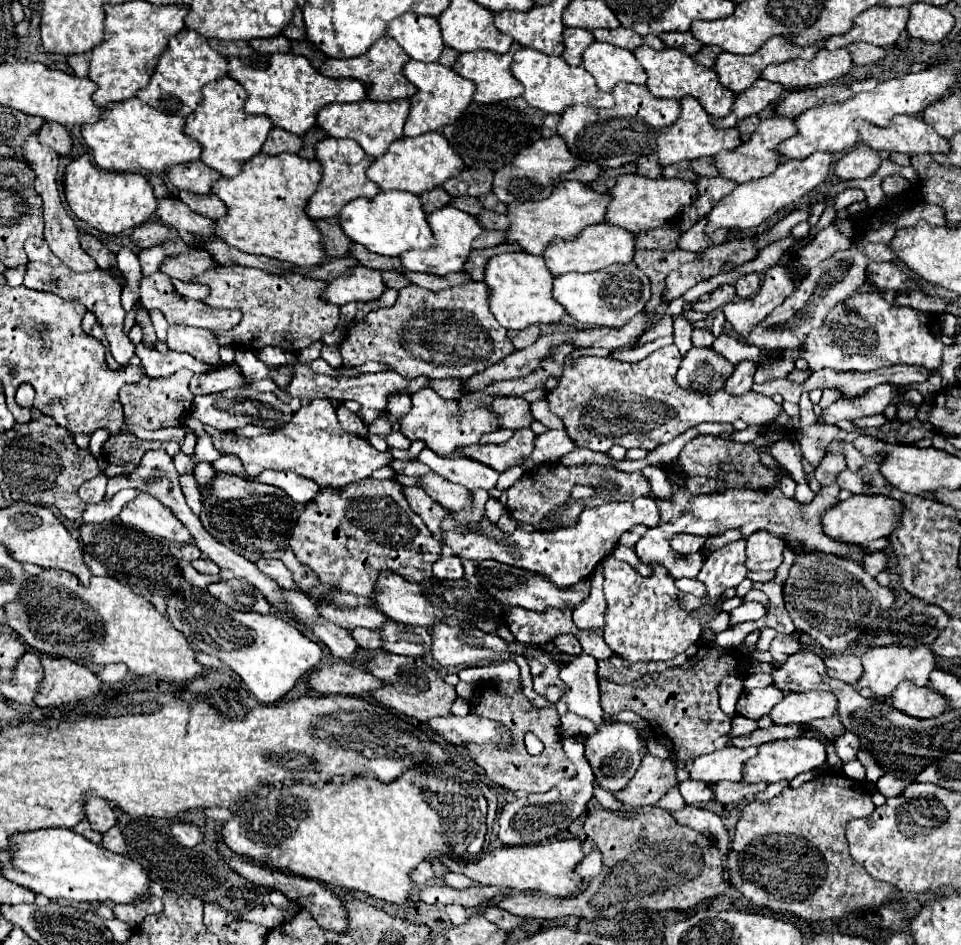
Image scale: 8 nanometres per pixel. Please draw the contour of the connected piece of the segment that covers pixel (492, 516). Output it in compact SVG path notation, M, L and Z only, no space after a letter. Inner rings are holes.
M489 498L489 500L487 500L487 506L485 506L485 510L487 510L487 516L489 516L489 520L491 520L491 522L497 522L497 520L499 520L499 516L505 512L505 506L503 506L499 500L493 500L493 498Z

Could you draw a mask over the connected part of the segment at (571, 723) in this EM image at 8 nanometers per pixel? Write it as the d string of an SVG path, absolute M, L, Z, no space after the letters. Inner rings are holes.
M567 712L561 716L561 734L563 736L575 736L575 734L593 734L595 724L591 720L585 720L573 712Z

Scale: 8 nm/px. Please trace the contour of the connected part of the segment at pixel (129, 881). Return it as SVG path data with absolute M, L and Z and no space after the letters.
M31 830L9 836L11 862L1 866L1 876L29 888L35 894L43 894L49 900L67 898L75 902L133 902L139 896L147 896L149 878L139 862L129 856L121 856L93 844L85 836L65 830Z

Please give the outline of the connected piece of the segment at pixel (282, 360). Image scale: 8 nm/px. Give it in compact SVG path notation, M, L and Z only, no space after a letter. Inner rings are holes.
M267 346L257 352L257 358L265 364L288 364L294 365L297 362L297 358L294 353L281 350L279 347ZM293 354L293 356L289 356Z

